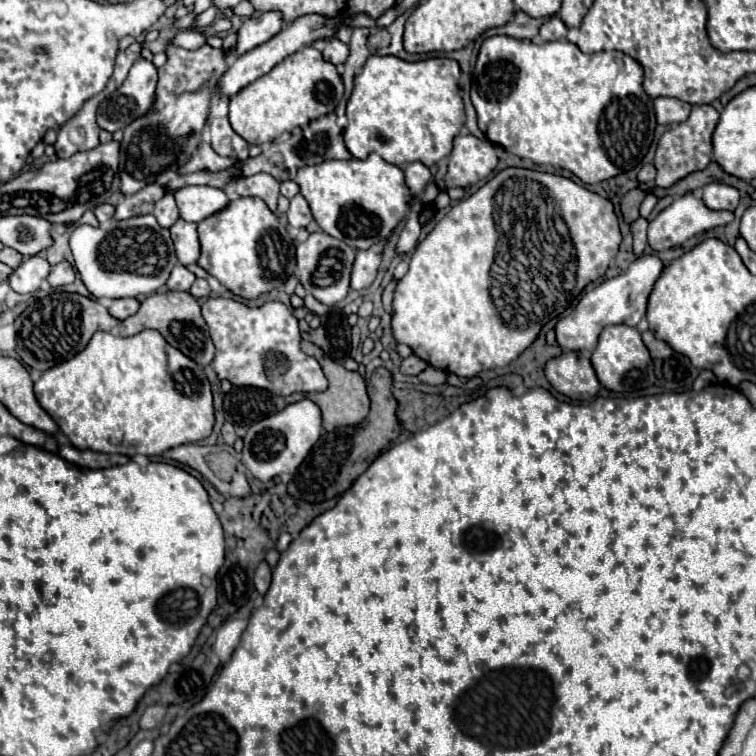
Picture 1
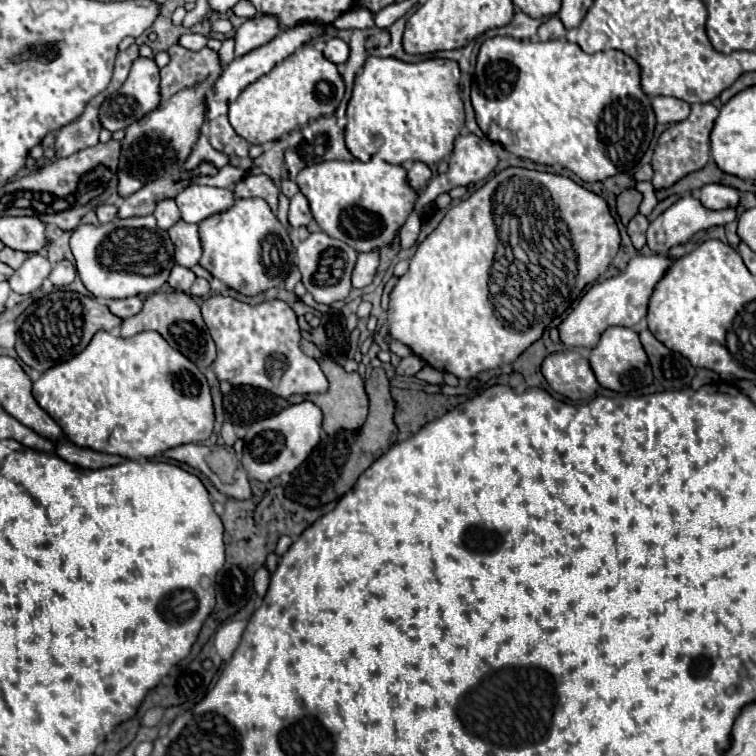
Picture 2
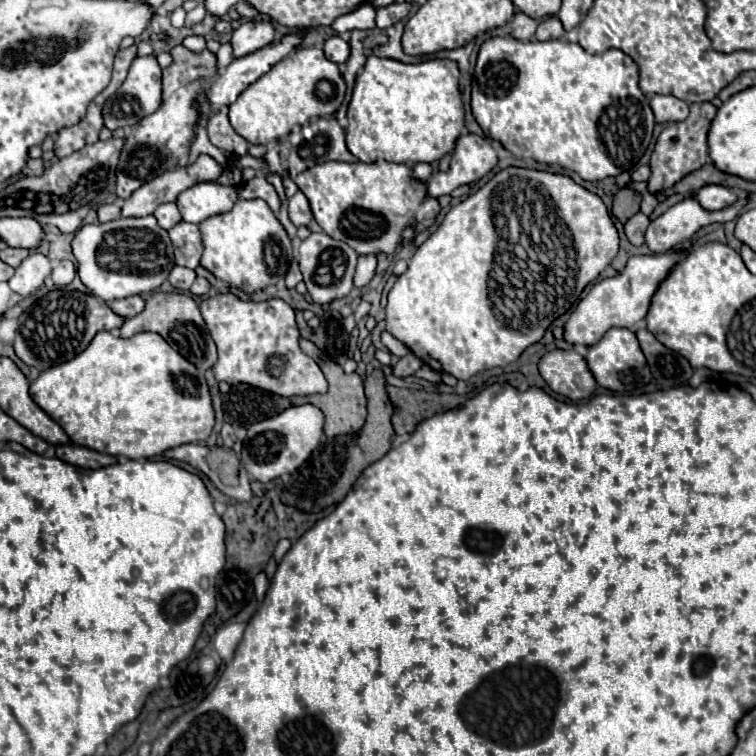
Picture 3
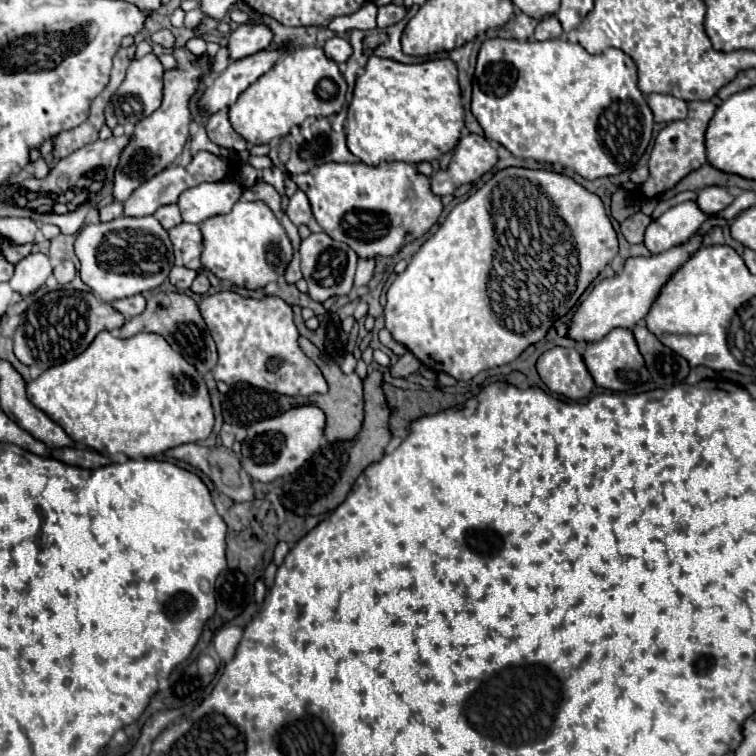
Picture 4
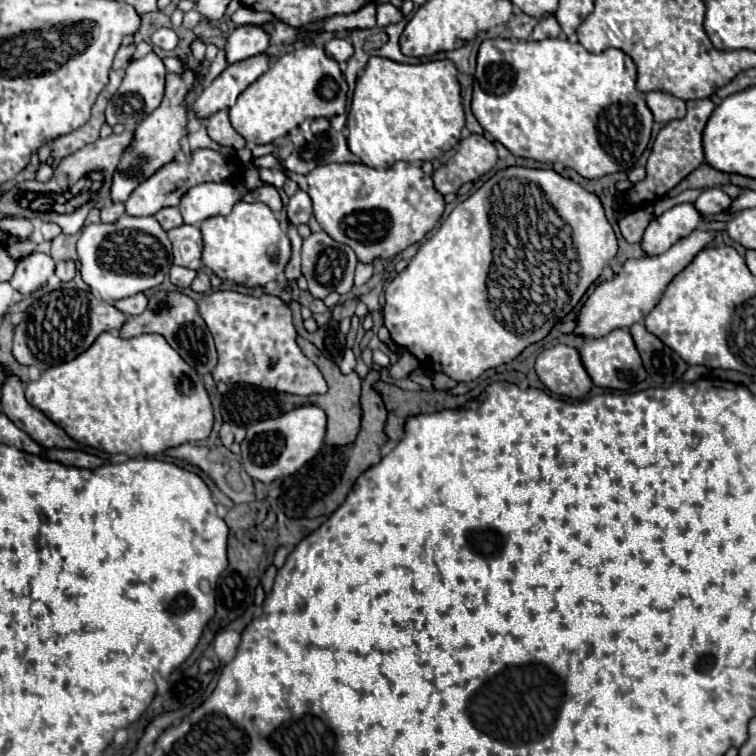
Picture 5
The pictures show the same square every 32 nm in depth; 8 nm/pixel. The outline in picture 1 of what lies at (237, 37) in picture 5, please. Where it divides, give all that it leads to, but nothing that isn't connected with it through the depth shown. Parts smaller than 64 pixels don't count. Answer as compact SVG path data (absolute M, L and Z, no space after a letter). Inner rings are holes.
M270 10L248 18L238 30L238 42L236 42L238 54L244 54L268 42L272 36L276 36L282 30L282 26L284 26L284 16L280 10Z

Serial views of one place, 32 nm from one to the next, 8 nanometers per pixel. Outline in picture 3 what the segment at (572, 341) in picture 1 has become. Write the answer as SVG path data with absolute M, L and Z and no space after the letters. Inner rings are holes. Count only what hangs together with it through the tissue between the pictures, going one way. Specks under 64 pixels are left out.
M676 252L632 256L626 264L628 268L622 274L594 284L592 290L586 294L586 298L580 300L578 308L570 314L568 322L564 324L564 340L572 346L574 344L594 346L608 328L614 328L614 326L632 328L638 320L646 316L652 294L656 292L660 280L664 280L664 276L668 276L668 272L678 264L678 260L680 260L680 254Z

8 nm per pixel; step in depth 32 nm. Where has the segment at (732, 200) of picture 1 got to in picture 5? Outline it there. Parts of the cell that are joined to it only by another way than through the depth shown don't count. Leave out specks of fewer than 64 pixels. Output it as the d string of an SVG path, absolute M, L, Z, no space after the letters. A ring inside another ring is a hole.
M706 188L700 192L698 200L694 202L698 212L704 216L718 214L718 212L726 210L730 204L732 204L732 198L722 188Z

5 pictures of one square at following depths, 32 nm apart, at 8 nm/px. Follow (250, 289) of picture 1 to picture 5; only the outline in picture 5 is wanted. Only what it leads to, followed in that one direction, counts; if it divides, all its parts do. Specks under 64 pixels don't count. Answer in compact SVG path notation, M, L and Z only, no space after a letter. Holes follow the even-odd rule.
M240 200L234 204L230 214L204 220L200 230L204 240L202 264L222 280L230 280L248 288L266 286L284 274L284 268L290 260L290 240L266 204Z

